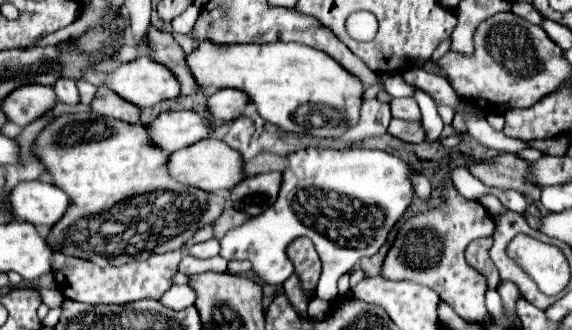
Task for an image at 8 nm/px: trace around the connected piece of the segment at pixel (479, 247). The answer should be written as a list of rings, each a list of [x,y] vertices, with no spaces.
[[[487,236],[487,238],[479,238],[479,240],[475,240],[475,242],[471,242],[469,246],[467,246],[467,252],[465,252],[465,258],[467,258],[467,262],[477,270],[477,272],[481,272],[485,278],[487,278],[487,288],[497,288],[499,286],[499,272],[497,272],[497,268],[495,268],[495,264],[489,260],[489,256],[487,256],[487,250],[491,248],[491,244],[493,244],[493,238],[491,236]]]

